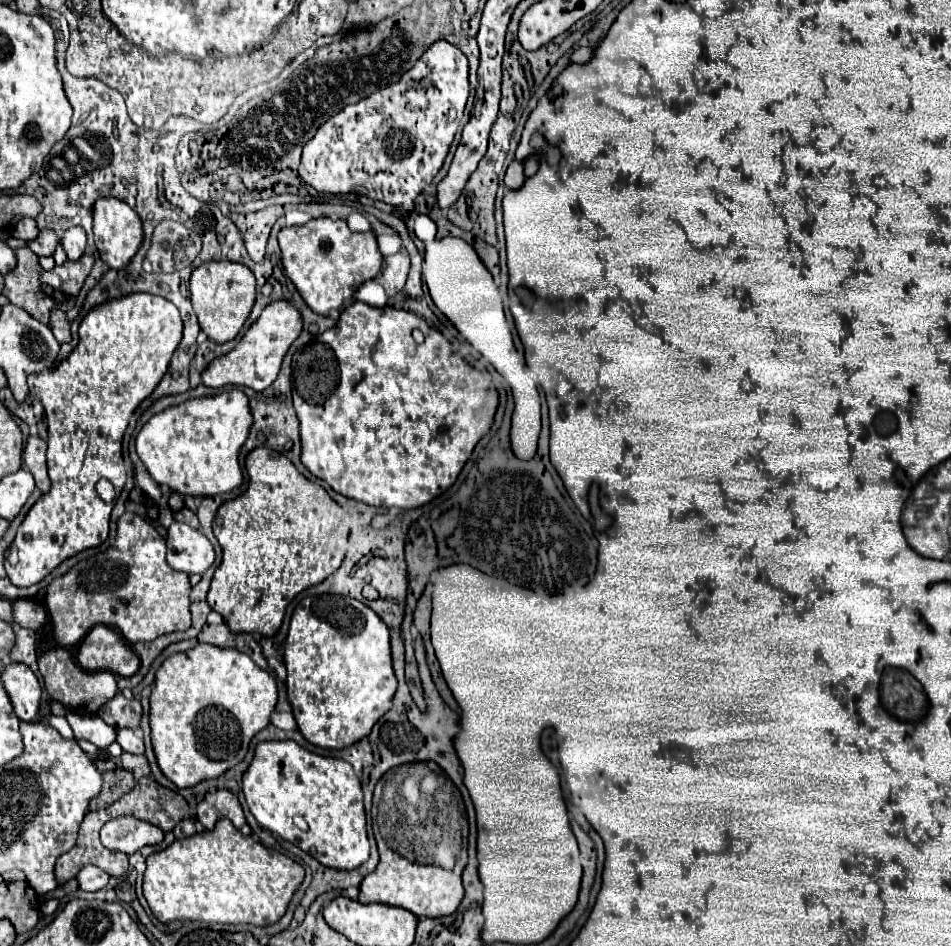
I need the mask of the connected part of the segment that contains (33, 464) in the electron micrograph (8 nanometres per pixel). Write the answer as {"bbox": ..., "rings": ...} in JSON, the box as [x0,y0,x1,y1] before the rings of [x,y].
{"bbox":[24,436,50,494],"rings":[[[30,436],[24,448],[24,466],[32,472],[36,488],[44,494],[50,490],[50,478],[46,472],[46,442],[40,436]]]}

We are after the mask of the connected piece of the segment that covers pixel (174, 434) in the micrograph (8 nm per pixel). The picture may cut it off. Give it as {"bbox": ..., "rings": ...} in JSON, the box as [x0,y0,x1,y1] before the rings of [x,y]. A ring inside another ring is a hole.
{"bbox":[136,390,252,496],"rings":[[[226,390],[218,396],[188,400],[178,406],[170,406],[158,414],[154,414],[140,430],[136,438],[136,452],[140,460],[146,464],[150,476],[158,484],[170,486],[174,492],[182,496],[214,496],[230,492],[242,486],[244,476],[240,470],[238,454],[242,444],[248,438],[252,426],[252,412],[248,406],[248,396],[242,390]]]}

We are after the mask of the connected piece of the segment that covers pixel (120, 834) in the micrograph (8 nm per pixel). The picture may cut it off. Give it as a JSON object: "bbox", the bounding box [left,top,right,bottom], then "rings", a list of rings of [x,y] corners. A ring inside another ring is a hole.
{"bbox":[100,818,164,854],"rings":[[[116,818],[114,822],[106,822],[100,830],[100,842],[108,850],[134,854],[144,846],[154,846],[164,840],[164,832],[148,822],[138,822],[136,818]]]}

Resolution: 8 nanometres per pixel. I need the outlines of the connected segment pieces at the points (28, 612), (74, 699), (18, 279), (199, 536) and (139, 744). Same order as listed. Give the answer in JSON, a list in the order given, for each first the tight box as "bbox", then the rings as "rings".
[{"bbox":[14,600,46,630],"rings":[[[16,600],[14,602],[14,620],[22,628],[40,630],[46,624],[46,608],[42,604],[34,604],[34,600]]]},{"bbox":[38,648,118,714],"rings":[[[56,648],[56,650],[50,650],[48,654],[44,654],[38,660],[38,666],[40,666],[40,674],[44,678],[44,690],[46,690],[48,698],[62,702],[72,712],[96,714],[110,698],[114,698],[114,694],[118,690],[116,676],[112,672],[86,672],[86,670],[78,668],[74,656],[64,648]]]},{"bbox":[4,248,94,324],"rings":[[[18,248],[16,250],[16,258],[18,258],[18,264],[14,270],[10,270],[4,278],[6,278],[6,286],[4,286],[4,296],[18,308],[22,310],[28,310],[30,316],[34,316],[36,320],[48,324],[50,322],[50,312],[54,308],[58,310],[64,310],[68,312],[74,304],[76,304],[76,296],[84,284],[84,280],[88,278],[88,274],[92,272],[92,266],[94,266],[94,256],[88,256],[84,254],[80,260],[72,262],[72,260],[66,260],[62,266],[54,266],[52,270],[44,270],[40,264],[38,264],[38,256],[28,248]]]},{"bbox":[166,522,216,574],"rings":[[[174,522],[168,528],[166,544],[168,564],[186,574],[204,574],[216,560],[210,540],[200,530],[194,530],[182,522]]]},{"bbox":[118,728,144,754],"rings":[[[130,728],[118,730],[118,744],[122,746],[124,752],[144,754],[144,740],[136,730],[130,730]]]}]

